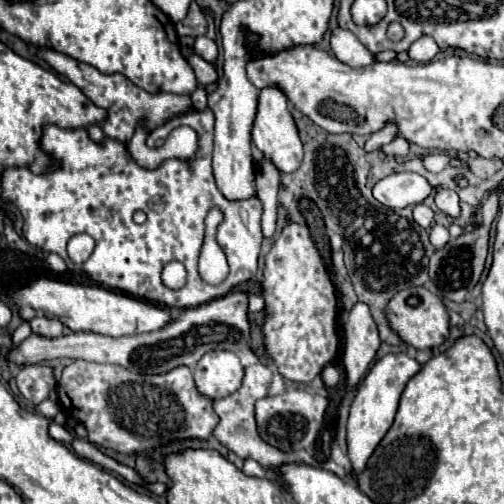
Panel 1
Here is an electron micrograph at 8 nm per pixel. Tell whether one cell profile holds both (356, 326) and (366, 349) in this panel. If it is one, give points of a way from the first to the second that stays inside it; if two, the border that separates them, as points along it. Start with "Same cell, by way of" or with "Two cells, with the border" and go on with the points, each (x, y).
Same cell, by way of (361, 338)

